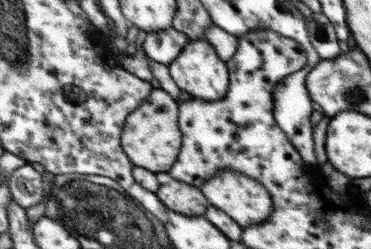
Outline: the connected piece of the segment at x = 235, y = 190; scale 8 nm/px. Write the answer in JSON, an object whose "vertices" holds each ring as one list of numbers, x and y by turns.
{"vertices":[[223,171,206,180,199,188,210,205,228,214,239,226,247,228,265,222,273,212,268,190,257,180,239,172]]}

